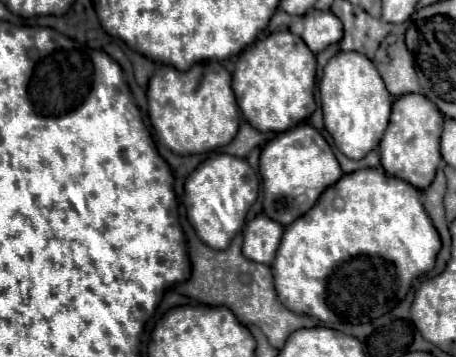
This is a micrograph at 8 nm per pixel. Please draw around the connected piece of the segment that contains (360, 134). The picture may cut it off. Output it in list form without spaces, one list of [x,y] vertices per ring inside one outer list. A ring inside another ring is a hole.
[[[341,51],[329,59],[319,81],[319,97],[323,107],[325,129],[335,141],[335,147],[349,159],[363,159],[375,149],[389,123],[393,97],[385,89],[385,83],[375,65],[357,51]]]

